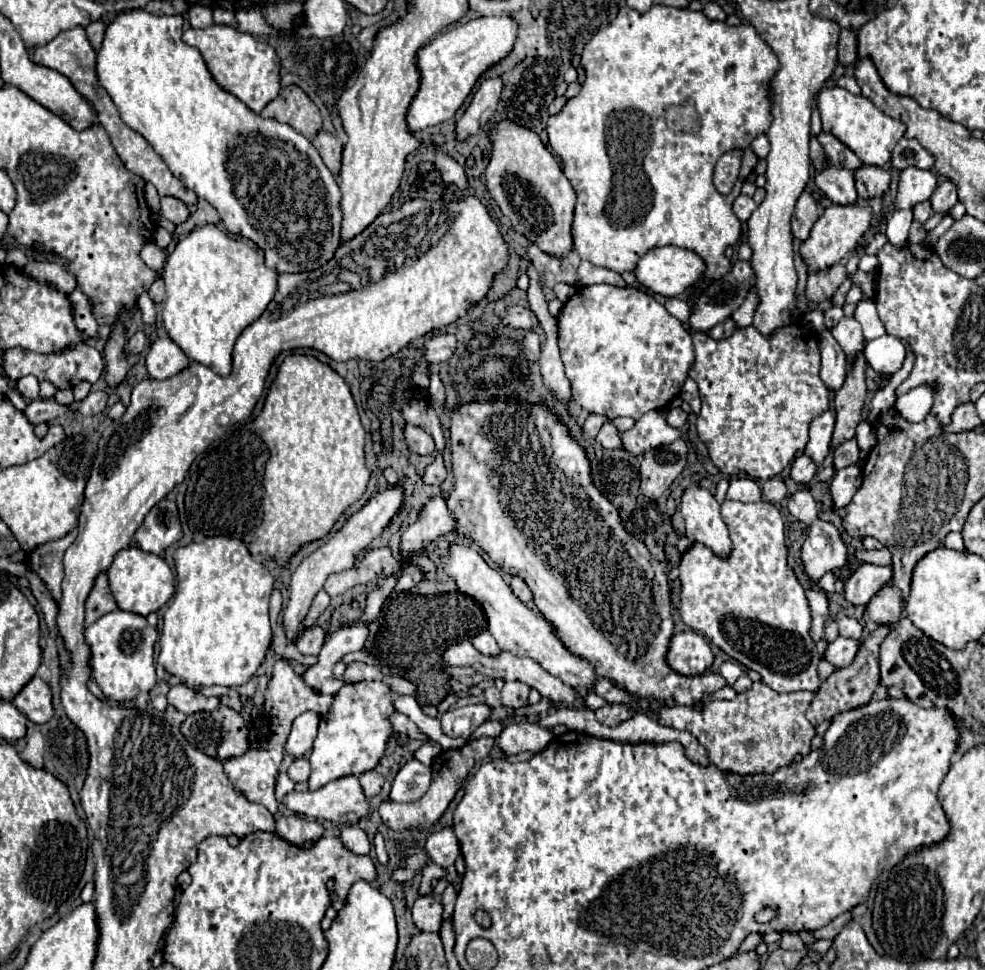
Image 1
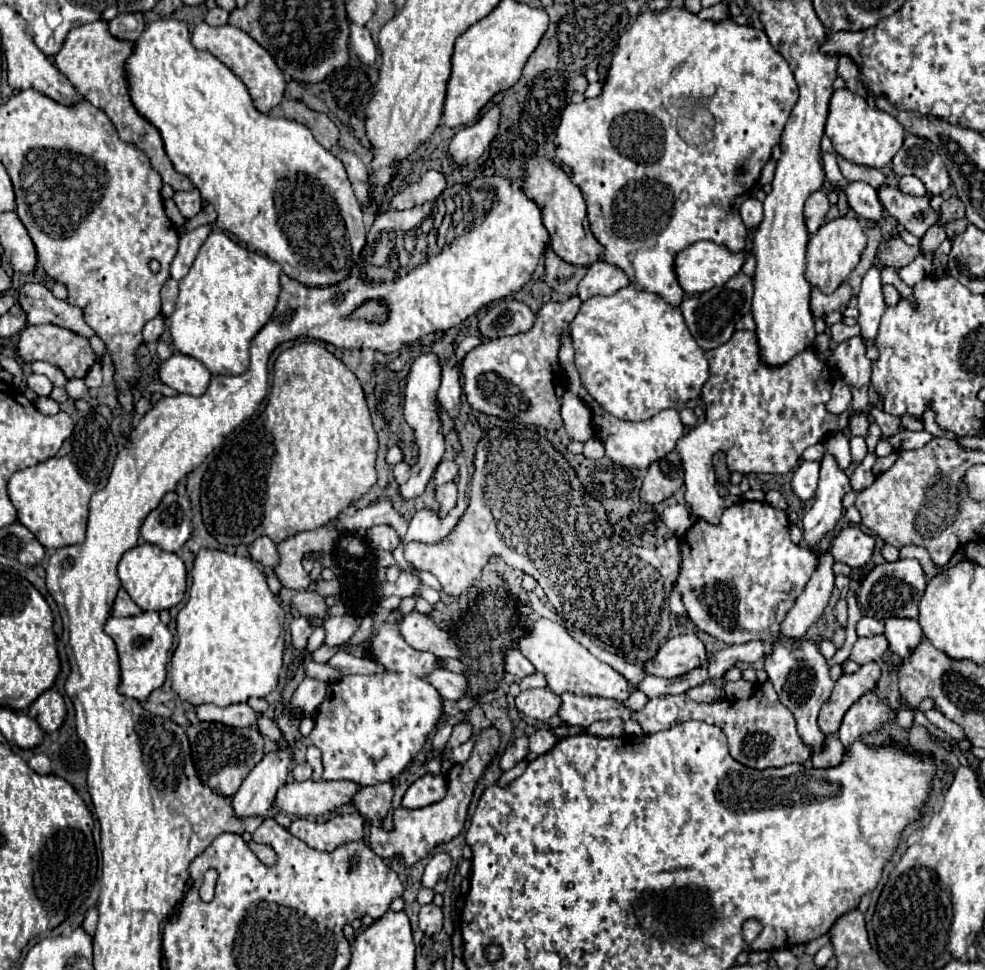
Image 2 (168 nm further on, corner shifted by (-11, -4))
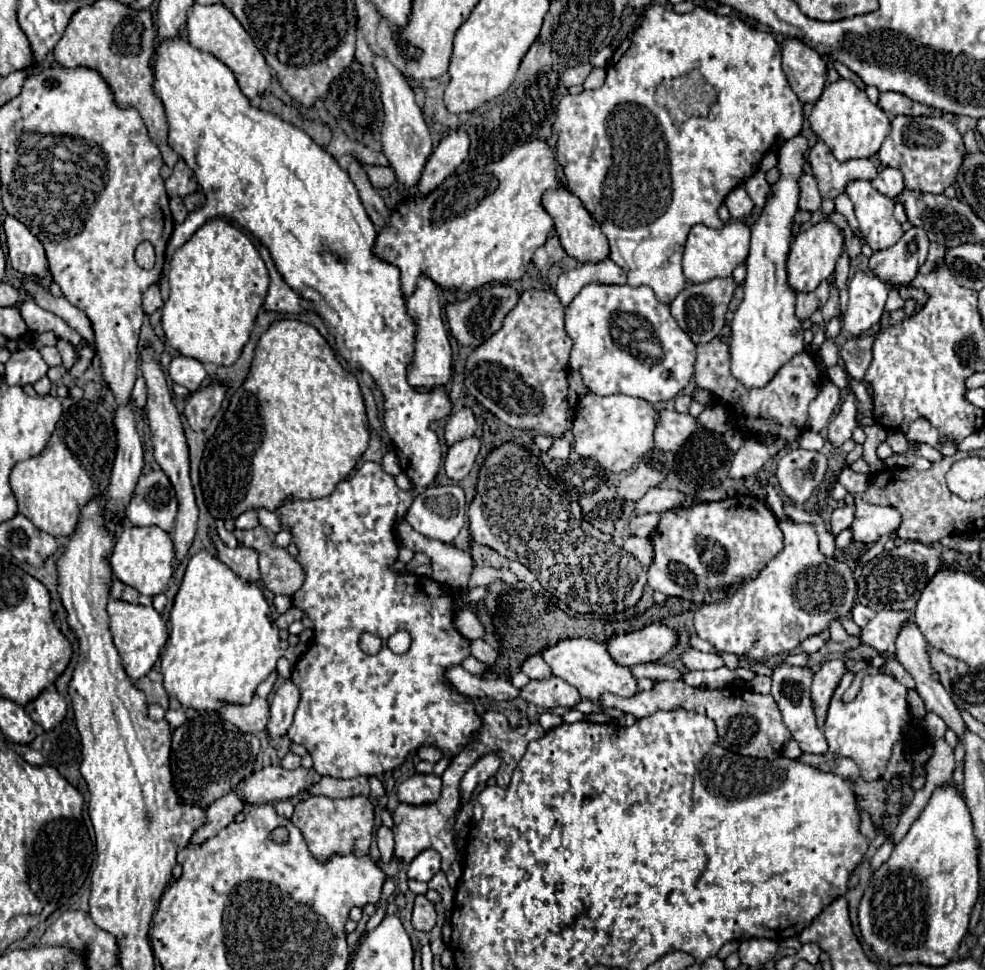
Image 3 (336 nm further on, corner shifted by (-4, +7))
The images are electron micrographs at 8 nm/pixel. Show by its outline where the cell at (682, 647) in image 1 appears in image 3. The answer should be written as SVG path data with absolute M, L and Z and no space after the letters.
M652 623L632 633L612 635L606 641L606 649L618 665L632 667L638 663L658 661L676 645L676 641L678 635L674 629L660 623Z

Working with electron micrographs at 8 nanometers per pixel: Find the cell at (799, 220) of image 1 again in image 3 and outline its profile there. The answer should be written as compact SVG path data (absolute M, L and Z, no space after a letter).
M802 173L800 181L798 181L798 187L800 187L798 207L804 209L804 211L818 211L820 203L822 203L822 197L818 193L816 179L812 175L808 175L808 173Z

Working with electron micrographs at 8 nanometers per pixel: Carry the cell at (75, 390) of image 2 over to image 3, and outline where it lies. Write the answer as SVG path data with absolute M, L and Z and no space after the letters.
M58 339L56 347L58 347L60 355L62 355L62 365L64 365L66 369L70 369L70 367L74 365L74 361L76 361L76 349L74 349L68 341L64 341L64 339Z

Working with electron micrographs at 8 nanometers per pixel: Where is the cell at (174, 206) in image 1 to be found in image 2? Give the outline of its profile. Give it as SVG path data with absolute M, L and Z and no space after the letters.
M191 190L191 192L175 192L173 200L175 200L179 212L187 220L193 218L193 216L197 216L201 212L201 208L203 208L203 200L201 200L201 196L199 196L197 190Z

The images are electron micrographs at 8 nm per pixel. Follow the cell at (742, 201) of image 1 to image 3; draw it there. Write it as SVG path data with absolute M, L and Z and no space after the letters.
M740 185L734 191L730 191L730 195L726 197L726 207L734 219L740 219L740 217L746 217L754 209L754 203L748 197L746 189Z

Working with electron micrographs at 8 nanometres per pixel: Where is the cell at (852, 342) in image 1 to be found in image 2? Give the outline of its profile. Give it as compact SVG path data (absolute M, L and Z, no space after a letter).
M863 336L849 338L847 342L841 342L837 348L829 350L829 360L835 362L839 372L843 374L845 382L851 388L853 402L851 402L851 414L855 412L867 412L867 388L871 382L871 360L867 358L867 344Z

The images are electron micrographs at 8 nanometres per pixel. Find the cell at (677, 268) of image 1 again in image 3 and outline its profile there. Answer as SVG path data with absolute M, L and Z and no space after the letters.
M728 221L722 229L710 229L706 225L696 225L696 227L692 227L688 241L686 241L686 249L684 249L684 275L694 283L704 283L714 277L730 277L732 271L740 263L746 261L748 247L750 247L750 227L742 221Z

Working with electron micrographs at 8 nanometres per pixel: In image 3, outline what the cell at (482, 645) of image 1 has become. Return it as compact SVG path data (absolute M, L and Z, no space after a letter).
M534 655L534 657L526 659L524 665L522 665L522 669L524 669L524 673L526 673L530 679L536 679L536 681L542 681L542 679L552 677L552 671L550 671L548 663L546 663L540 655Z

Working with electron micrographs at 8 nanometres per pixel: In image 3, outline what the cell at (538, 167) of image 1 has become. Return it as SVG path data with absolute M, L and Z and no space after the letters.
M562 185L558 189L552 189L544 195L542 199L544 209L548 211L548 215L554 219L556 231L560 235L560 243L564 247L564 251L574 257L580 263L588 263L588 261L604 261L604 257L608 257L610 247L608 247L608 239L604 237L600 223L584 209L582 201L572 195L568 189L564 189Z

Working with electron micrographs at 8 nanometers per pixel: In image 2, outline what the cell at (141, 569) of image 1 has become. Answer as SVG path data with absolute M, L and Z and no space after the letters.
M139 544L123 554L117 566L119 578L131 600L145 612L161 612L177 606L185 596L185 566L177 554L165 552L153 544Z

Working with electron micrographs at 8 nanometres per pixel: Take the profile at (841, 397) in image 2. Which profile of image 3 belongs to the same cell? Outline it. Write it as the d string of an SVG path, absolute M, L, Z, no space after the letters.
M826 383L818 397L810 403L808 409L808 425L806 429L812 429L816 433L824 431L826 425L830 423L830 417L834 415L834 409L838 407L838 387L832 383Z

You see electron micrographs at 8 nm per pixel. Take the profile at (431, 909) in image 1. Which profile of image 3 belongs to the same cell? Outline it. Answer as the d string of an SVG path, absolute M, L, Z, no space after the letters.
M416 895L414 901L414 913L412 913L412 925L416 931L430 931L436 923L436 911L434 903L430 903L424 895Z

